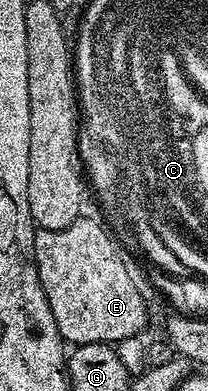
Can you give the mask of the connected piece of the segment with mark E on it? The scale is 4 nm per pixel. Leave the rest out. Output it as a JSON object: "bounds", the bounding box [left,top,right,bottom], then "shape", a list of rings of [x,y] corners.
{"bounds":[35,216,147,347],"shape":[[[81,216],[69,228],[41,230],[35,232],[35,263],[41,276],[41,288],[45,288],[45,300],[49,300],[49,312],[57,320],[64,343],[72,347],[85,344],[118,344],[126,338],[142,335],[147,326],[147,302],[137,283],[127,271],[127,262],[119,255],[113,239],[99,222]]]}

